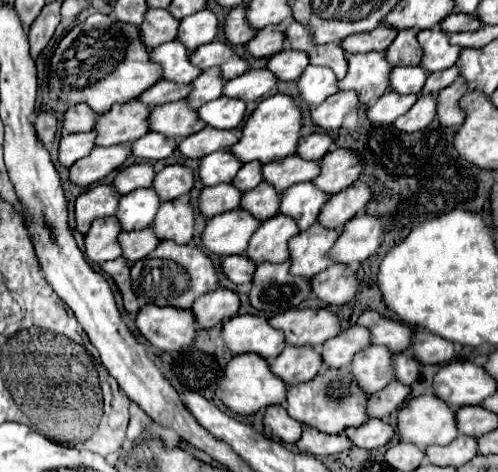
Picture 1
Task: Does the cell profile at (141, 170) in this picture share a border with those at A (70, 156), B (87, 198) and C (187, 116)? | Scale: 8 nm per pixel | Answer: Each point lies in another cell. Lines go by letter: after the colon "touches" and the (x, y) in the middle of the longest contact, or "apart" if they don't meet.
A: apart
B: touches (114, 190)
C: apart

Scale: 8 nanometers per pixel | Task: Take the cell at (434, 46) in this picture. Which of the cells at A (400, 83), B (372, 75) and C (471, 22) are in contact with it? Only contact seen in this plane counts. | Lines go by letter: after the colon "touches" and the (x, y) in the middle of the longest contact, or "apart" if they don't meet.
A: touches (423, 69)
B: apart
C: touches (442, 30)

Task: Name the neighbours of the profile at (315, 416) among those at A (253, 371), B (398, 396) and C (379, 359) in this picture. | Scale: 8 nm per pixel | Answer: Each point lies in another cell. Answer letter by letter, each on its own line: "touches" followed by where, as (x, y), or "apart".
A: touches (285, 395)
B: touches (364, 406)
C: touches (356, 382)

